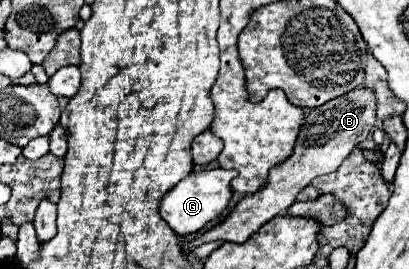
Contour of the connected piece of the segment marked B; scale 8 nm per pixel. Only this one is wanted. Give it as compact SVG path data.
M356 87L342 97L336 97L316 109L310 109L310 113L304 117L304 123L300 127L292 157L288 157L280 165L274 165L268 173L266 185L260 191L244 195L224 221L220 221L216 227L192 239L188 245L194 249L206 241L244 243L266 221L270 221L276 215L282 215L296 201L300 189L310 185L310 181L316 175L336 171L340 163L348 157L348 153L366 139L374 121L376 121L376 95L364 87Z

